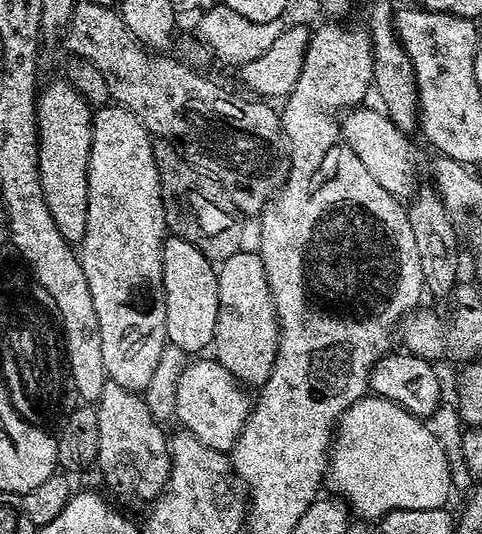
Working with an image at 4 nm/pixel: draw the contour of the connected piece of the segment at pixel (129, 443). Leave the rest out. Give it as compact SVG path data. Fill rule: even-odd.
M109 380L104 384L104 392L100 392L96 409L100 428L96 465L103 483L108 490L110 486L111 492L123 502L123 507L145 507L153 503L162 495L170 478L170 444L168 434L158 427L161 426L159 419L152 416L139 391L120 388L120 384Z

